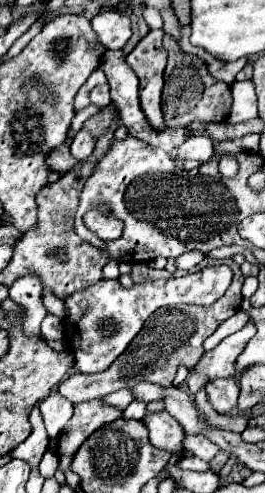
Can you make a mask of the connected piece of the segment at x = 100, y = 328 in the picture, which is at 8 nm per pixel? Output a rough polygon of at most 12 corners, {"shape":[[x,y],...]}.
{"shape":[[227,265],[123,287],[101,279],[65,299],[65,345],[105,371],[159,307],[213,305]]}

